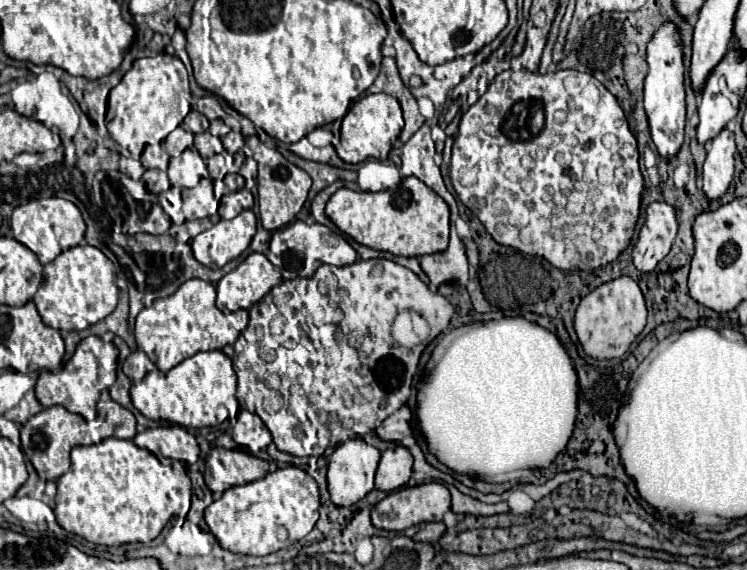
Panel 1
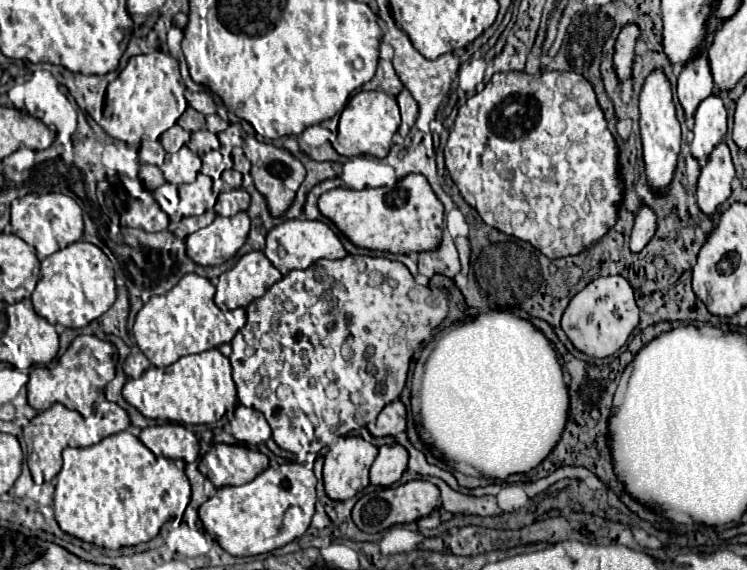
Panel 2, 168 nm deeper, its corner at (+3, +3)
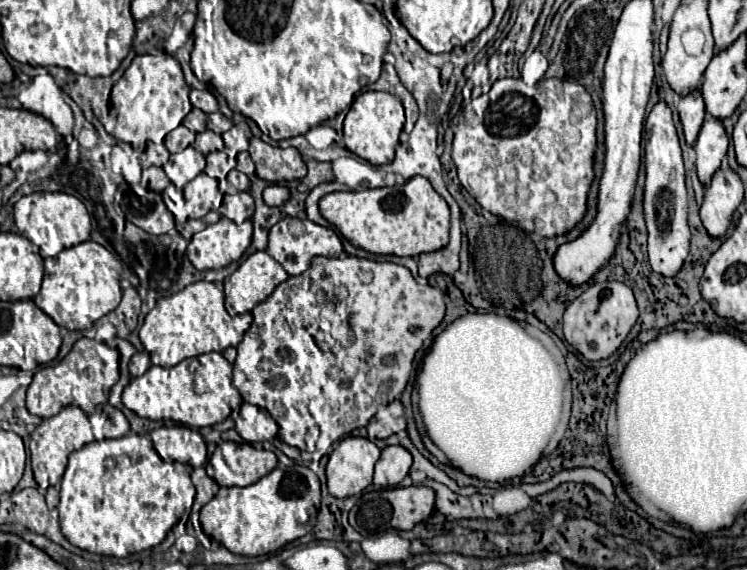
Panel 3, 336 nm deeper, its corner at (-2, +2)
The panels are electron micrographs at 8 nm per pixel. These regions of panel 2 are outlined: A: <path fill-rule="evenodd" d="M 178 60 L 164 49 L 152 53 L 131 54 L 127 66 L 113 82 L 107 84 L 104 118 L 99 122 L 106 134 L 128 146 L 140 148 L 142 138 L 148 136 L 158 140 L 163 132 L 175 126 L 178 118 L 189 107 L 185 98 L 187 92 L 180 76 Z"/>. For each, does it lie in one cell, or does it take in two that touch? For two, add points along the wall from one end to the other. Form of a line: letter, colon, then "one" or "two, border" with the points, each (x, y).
A: one

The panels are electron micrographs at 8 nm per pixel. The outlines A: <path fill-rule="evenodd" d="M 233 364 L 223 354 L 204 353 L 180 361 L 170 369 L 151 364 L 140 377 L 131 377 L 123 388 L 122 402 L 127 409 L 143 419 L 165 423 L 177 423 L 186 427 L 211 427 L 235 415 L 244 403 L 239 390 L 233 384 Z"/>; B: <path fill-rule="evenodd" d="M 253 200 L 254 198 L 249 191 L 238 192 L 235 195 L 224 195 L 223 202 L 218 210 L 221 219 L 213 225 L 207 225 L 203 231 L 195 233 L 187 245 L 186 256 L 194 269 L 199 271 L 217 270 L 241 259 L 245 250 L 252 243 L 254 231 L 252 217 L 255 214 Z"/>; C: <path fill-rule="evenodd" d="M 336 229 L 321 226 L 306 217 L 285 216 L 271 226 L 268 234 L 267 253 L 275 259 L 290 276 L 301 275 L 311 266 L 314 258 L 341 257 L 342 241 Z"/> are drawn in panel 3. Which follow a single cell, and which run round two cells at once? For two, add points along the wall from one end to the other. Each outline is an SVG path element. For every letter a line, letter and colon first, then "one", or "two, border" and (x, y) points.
A: one
B: two, border (221, 216), (225, 216), (238, 224), (244, 220), (251, 220)
C: one

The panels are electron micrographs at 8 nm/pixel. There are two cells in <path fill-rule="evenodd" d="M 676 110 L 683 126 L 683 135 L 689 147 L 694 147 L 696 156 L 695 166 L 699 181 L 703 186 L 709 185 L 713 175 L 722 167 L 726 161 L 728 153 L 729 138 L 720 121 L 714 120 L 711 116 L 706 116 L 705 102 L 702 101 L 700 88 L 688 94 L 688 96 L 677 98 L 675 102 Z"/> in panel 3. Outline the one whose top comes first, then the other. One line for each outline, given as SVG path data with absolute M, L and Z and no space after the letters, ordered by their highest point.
M700 88L695 89L688 96L677 98L675 106L683 126L686 144L694 147L706 118L705 102L702 101Z
M706 116L694 145L696 172L703 186L709 185L713 175L725 163L729 141L724 125Z

